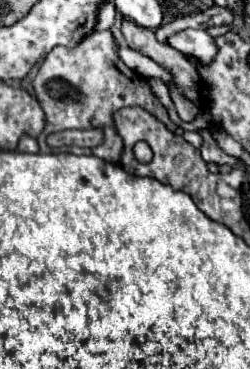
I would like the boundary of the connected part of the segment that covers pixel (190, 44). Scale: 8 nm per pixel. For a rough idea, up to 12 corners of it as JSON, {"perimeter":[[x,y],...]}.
{"perimeter":[[200,28],[176,32],[168,44],[208,64],[214,38]]}

